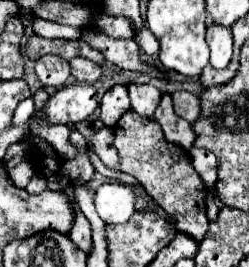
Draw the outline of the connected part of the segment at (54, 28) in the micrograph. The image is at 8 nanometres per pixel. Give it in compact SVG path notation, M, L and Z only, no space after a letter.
M34 19L32 27L38 35L50 37L50 39L52 37L62 37L62 39L78 39L80 37L80 29L74 29L68 25L58 25L58 23L48 21L48 19Z

